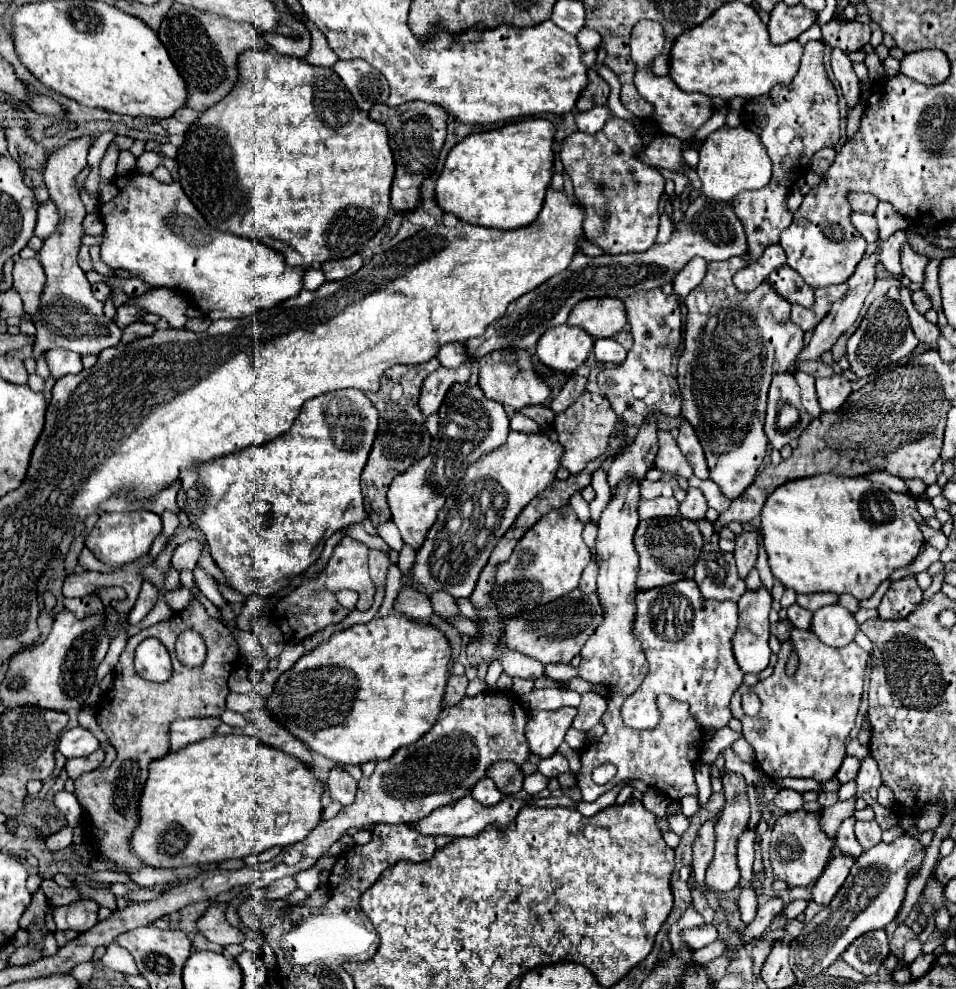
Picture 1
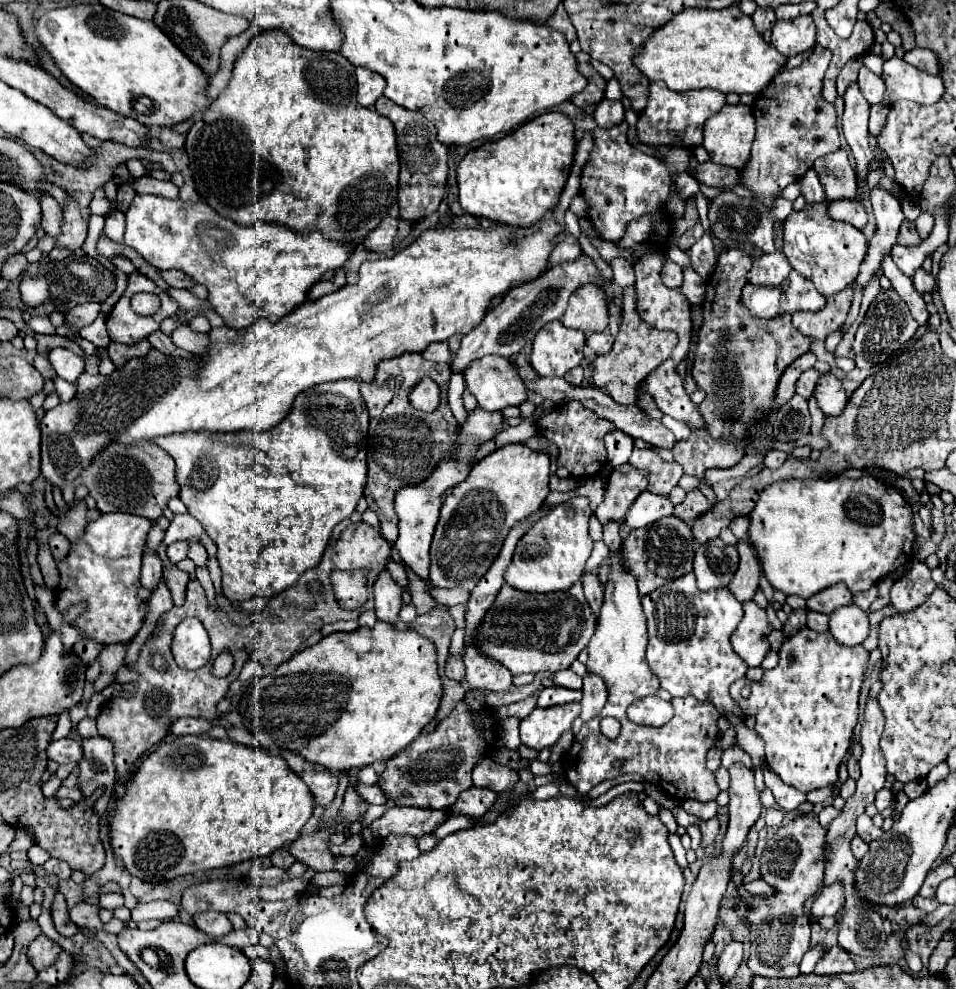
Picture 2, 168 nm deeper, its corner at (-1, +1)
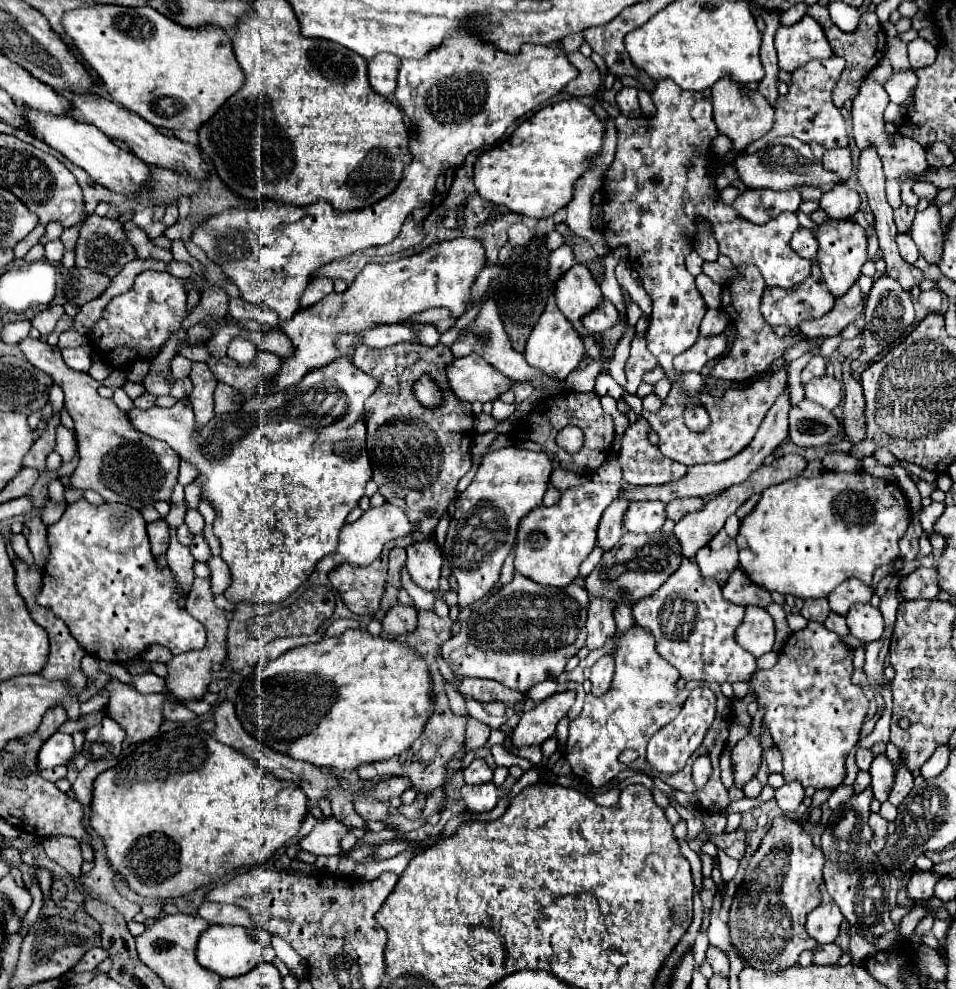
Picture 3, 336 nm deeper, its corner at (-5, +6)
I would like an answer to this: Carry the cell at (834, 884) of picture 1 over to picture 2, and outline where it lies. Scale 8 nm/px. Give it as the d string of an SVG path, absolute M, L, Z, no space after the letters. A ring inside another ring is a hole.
M835 881L833 885L825 885L821 889L821 895L813 901L811 915L815 917L835 915L843 905L845 905L845 891L843 891L841 881Z

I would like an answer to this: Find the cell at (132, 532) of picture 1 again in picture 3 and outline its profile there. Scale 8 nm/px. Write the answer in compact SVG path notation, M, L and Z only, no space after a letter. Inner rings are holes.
M79 498L77 502L67 504L59 522L47 528L49 556L43 566L43 588L37 594L37 604L51 608L53 614L67 624L81 648L105 662L127 664L153 644L169 648L173 656L205 646L205 628L179 606L181 594L177 580L168 566L161 568L153 558L145 526L147 522L143 520L141 512L131 506L95 506L85 498Z

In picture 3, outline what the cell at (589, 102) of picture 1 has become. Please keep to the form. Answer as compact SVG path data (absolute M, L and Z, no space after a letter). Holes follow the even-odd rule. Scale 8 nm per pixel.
M575 52L575 54L567 54L569 62L579 70L579 76L575 80L571 80L563 90L575 98L583 98L583 96L595 96L597 88L599 88L599 70L593 64L591 58L585 58L583 54Z

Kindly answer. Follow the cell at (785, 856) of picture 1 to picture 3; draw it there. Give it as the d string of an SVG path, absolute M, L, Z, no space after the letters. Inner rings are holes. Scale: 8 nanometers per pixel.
M785 816L773 818L769 832L763 836L757 852L751 856L747 864L745 878L739 884L729 908L729 938L747 966L757 970L777 972L777 970L795 966L803 950L815 948L817 942L813 942L813 938L805 934L805 918L815 906L821 904L819 886L823 884L823 864L825 864L825 858L821 850L813 846L811 836L797 822Z

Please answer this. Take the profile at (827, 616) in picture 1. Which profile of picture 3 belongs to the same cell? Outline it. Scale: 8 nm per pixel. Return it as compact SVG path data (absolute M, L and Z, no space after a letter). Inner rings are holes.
M871 604L853 606L853 610L849 610L847 614L847 624L849 624L849 632L865 644L881 638L885 630L885 622L879 608L873 608Z

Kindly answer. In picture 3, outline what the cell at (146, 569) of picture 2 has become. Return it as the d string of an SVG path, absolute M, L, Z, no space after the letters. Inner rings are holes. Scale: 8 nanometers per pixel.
M165 518L147 524L147 534L151 540L151 552L153 556L161 556L167 552L167 544L169 544L169 526L165 522Z

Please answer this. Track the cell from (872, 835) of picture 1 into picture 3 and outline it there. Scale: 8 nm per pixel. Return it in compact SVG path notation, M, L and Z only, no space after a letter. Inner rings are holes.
M871 814L869 816L869 826L875 832L875 836L887 836L887 820L881 814Z

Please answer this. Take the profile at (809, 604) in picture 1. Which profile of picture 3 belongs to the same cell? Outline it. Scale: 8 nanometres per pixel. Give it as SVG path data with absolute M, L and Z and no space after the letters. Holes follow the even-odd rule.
M849 578L841 586L837 586L835 594L829 594L829 606L833 612L845 616L853 604L869 602L871 596L873 590L869 586L857 582L857 578Z

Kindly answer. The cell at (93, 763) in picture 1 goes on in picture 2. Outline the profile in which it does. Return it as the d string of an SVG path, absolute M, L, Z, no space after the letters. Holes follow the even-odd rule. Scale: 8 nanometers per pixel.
M105 737L83 739L83 759L79 761L79 791L91 797L99 787L111 787L115 781L113 745Z

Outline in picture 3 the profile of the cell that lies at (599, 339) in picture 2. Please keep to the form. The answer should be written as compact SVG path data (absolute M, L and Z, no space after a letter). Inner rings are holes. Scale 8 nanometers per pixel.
M603 298L595 310L591 310L589 314L585 314L585 318L581 318L581 322L593 334L601 334L609 330L617 322L617 318L619 318L619 312L613 306L613 302L609 298Z

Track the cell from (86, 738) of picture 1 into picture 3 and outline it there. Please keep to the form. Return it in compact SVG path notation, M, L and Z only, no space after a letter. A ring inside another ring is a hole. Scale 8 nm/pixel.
M55 732L39 750L37 754L37 766L53 768L59 764L67 764L67 760L73 756L73 738L63 732Z

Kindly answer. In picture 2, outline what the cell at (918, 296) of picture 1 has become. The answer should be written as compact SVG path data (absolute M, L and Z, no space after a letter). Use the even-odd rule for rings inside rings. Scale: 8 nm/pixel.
M919 269L915 275L913 275L913 285L917 289L919 295L925 295L925 293L931 293L933 287L935 287L935 281L929 273L925 273L923 269Z

